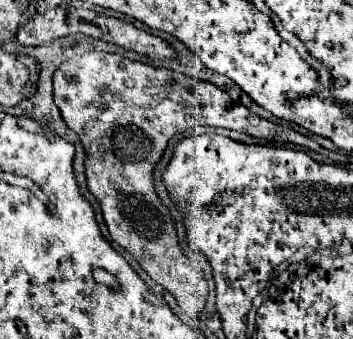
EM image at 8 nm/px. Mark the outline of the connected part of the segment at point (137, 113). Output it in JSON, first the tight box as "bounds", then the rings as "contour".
{"bounds":[53,51,315,319],"contour":[[[93,51],[65,61],[53,76],[53,99],[61,109],[65,125],[77,133],[87,151],[87,189],[101,205],[111,239],[129,251],[143,271],[169,291],[191,319],[197,319],[205,307],[207,283],[203,273],[191,265],[179,247],[169,209],[155,195],[151,177],[169,139],[179,131],[211,125],[261,137],[271,143],[293,143],[315,149],[315,143],[305,135],[293,131],[289,125],[261,119],[213,83],[131,61],[117,53]]]}

